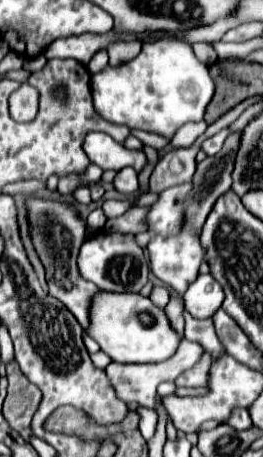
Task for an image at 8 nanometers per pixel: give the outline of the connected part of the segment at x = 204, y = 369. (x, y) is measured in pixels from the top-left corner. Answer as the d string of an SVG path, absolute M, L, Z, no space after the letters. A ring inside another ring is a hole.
M202 354L202 362L198 362L198 366L192 366L190 370L186 370L186 374L180 374L174 384L184 386L184 388L206 386L208 370L210 370L210 354Z

